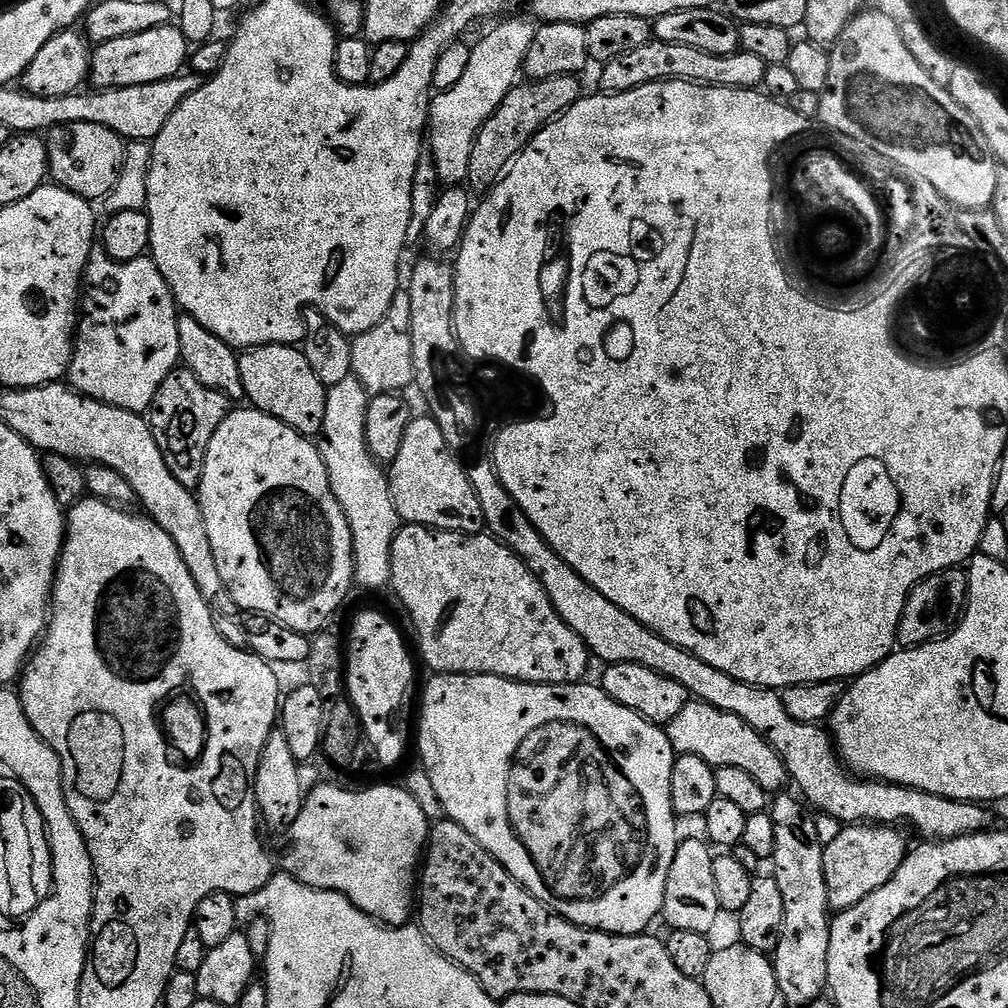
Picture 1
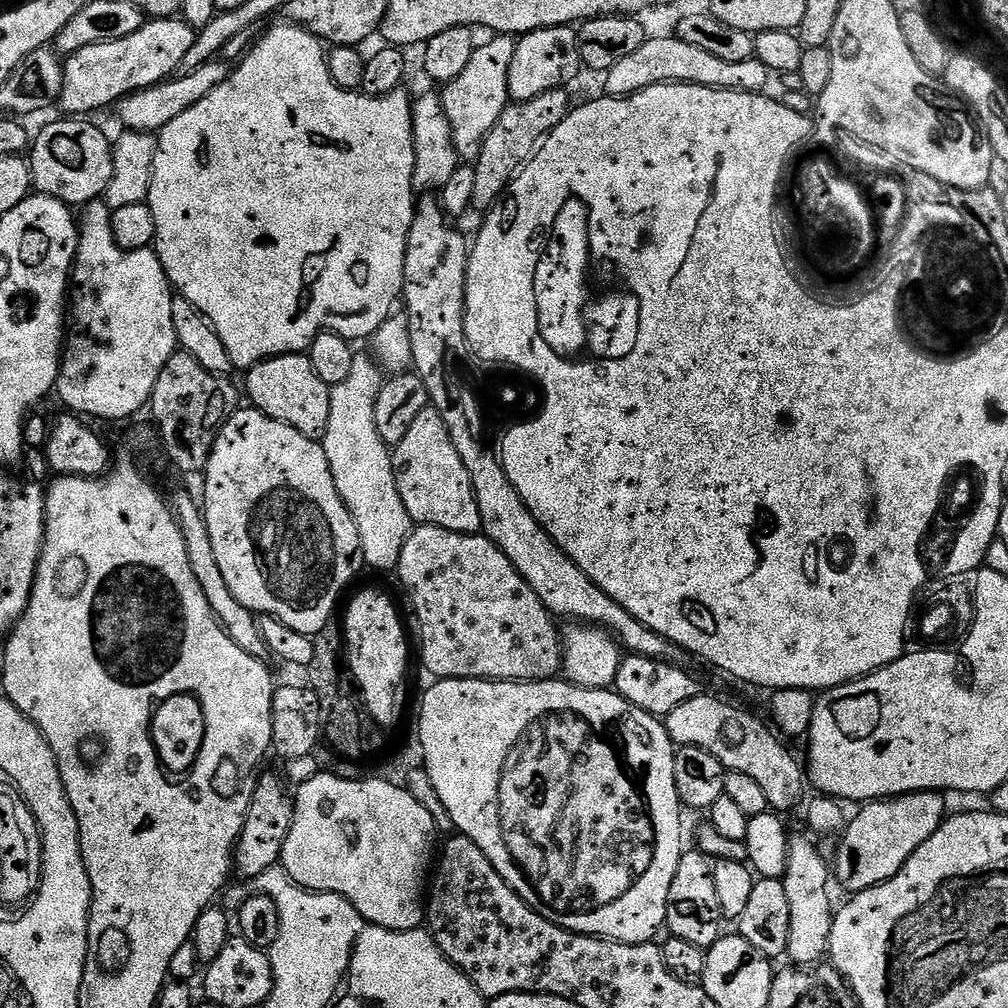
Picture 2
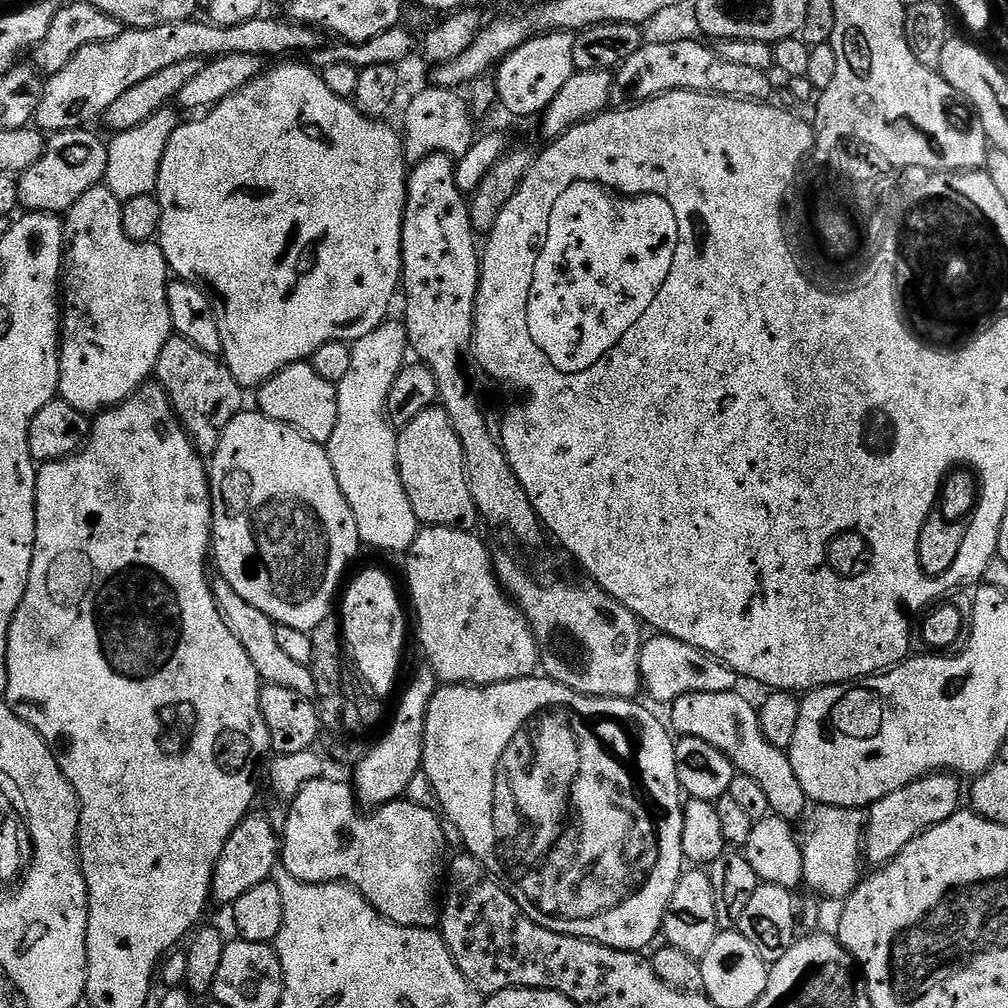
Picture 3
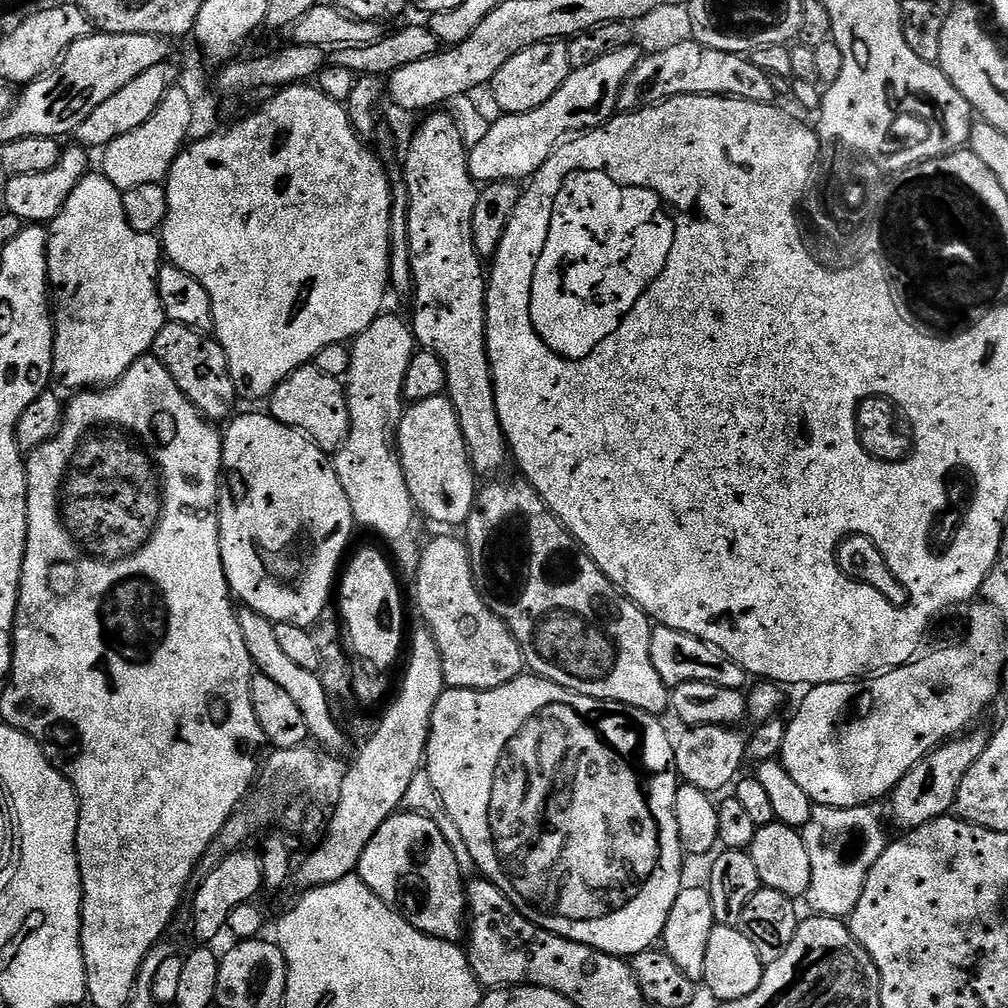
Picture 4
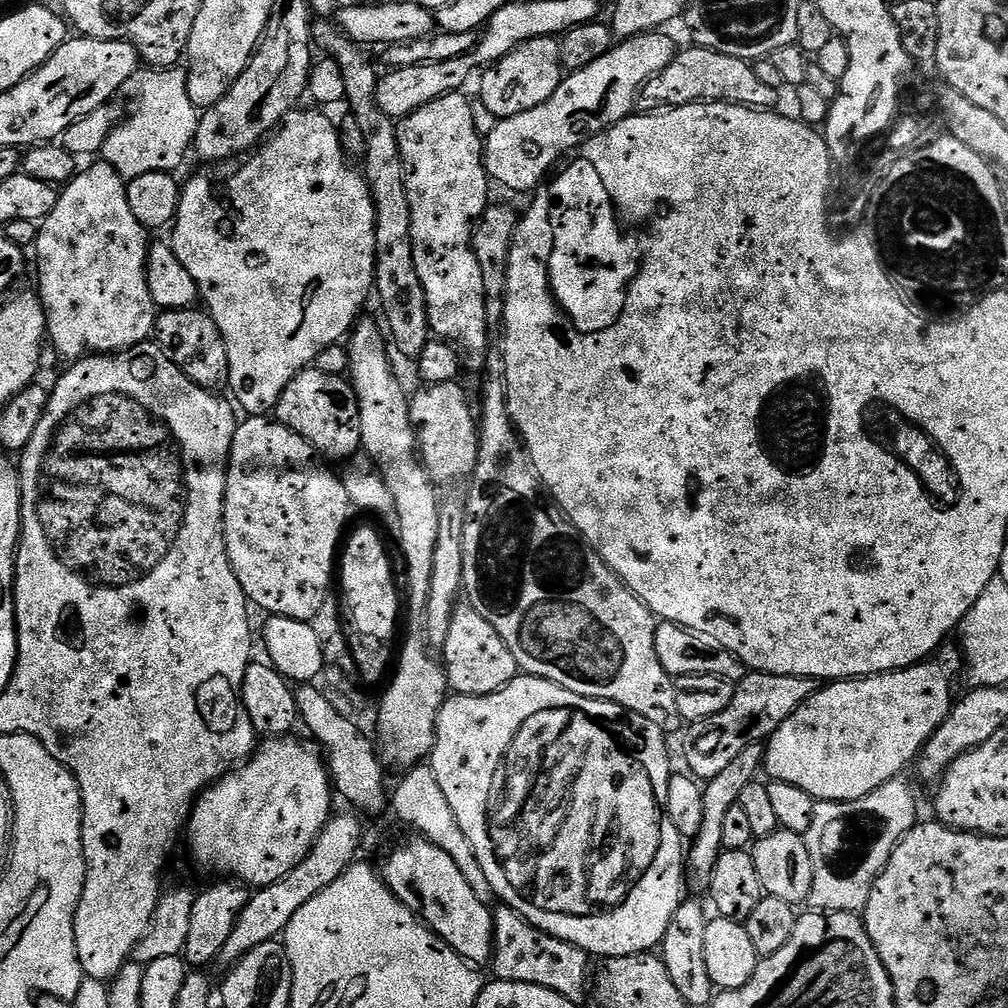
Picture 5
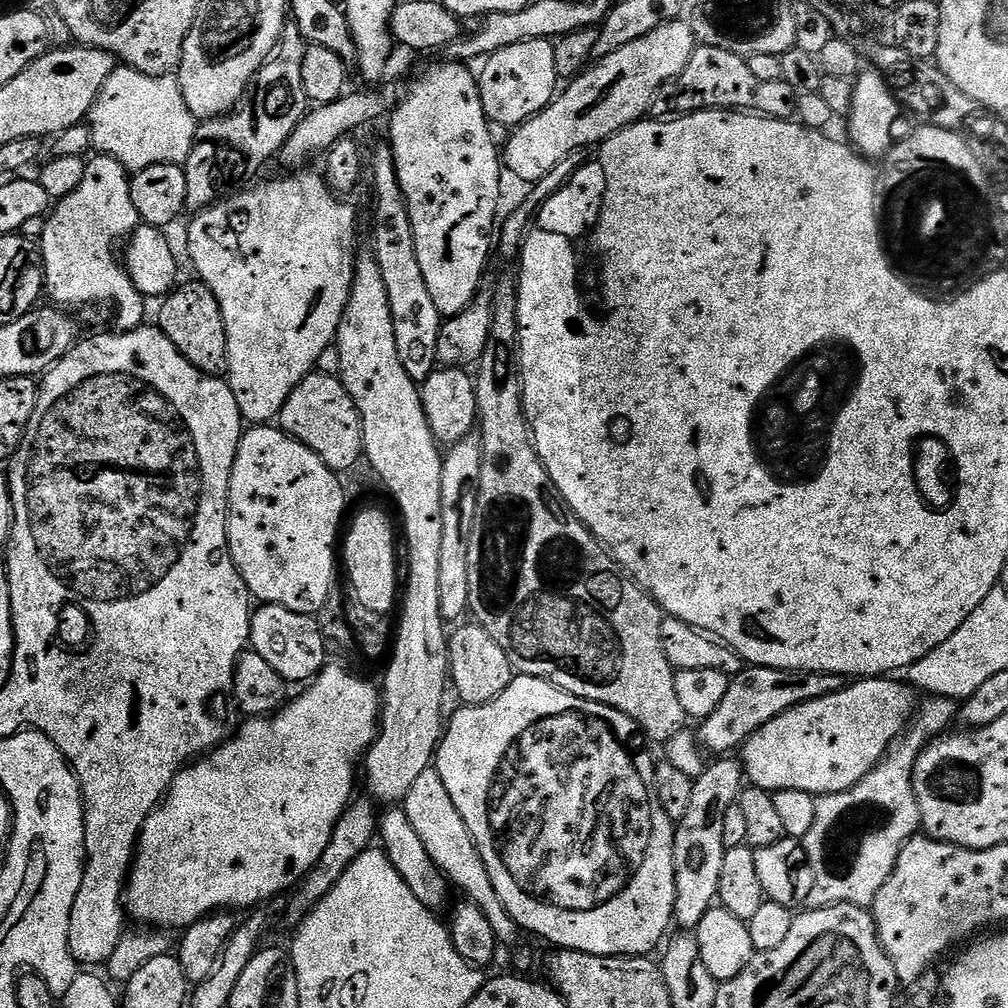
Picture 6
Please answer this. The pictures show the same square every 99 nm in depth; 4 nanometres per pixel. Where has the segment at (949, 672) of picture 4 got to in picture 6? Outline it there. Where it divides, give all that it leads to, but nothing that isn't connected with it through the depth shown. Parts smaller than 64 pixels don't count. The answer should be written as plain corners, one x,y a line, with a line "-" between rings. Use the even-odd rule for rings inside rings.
860,678
834,694
802,702
766,722
742,746
747,783
773,794
811,792
815,797
858,786
905,735
917,711
913,689
896,680

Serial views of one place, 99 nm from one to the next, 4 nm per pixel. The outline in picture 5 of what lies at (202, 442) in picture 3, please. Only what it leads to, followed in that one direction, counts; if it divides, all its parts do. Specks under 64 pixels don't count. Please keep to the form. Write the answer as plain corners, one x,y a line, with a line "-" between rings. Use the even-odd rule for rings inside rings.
199,307
161,311
156,318
155,343
198,386
209,390
223,389
228,383
230,362
226,354
226,342
214,322
214,318

